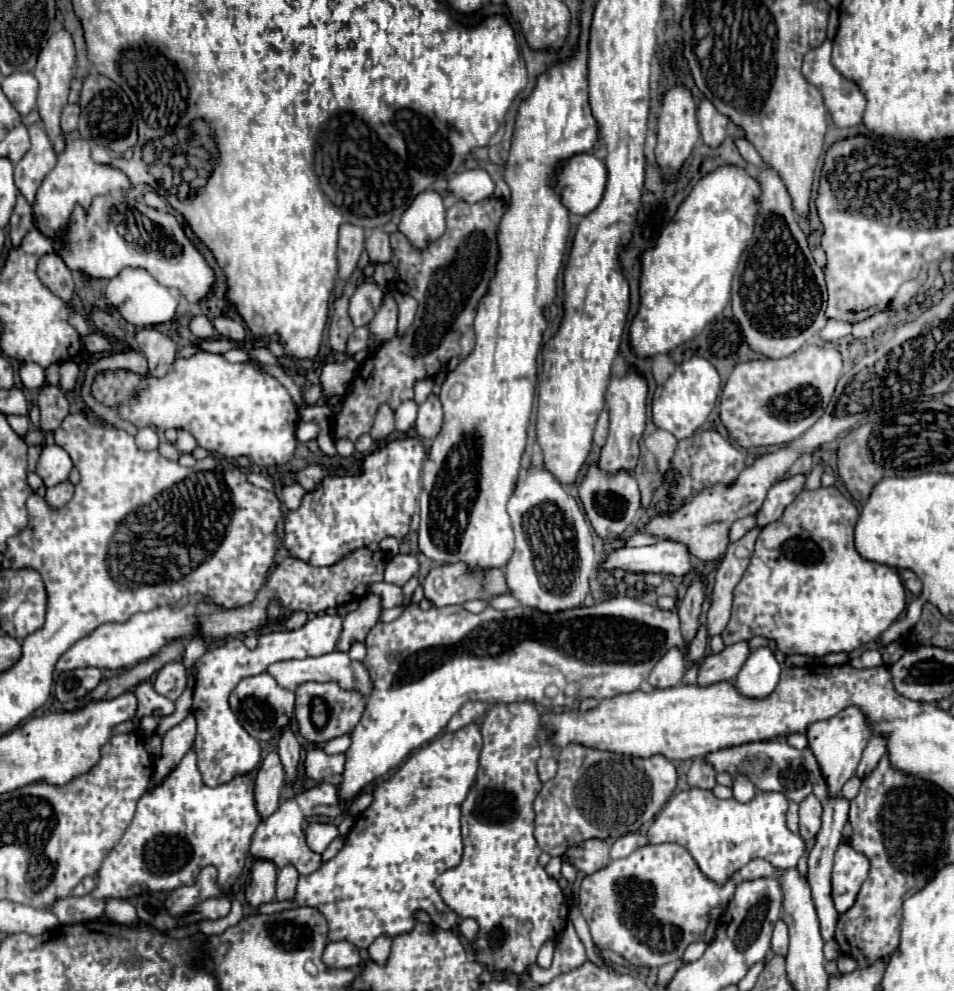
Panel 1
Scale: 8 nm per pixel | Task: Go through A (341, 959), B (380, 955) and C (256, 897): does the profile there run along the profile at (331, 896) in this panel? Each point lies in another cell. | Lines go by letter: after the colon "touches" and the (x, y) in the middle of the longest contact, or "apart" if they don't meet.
A: touches (349, 942)
B: touches (377, 939)
C: touches (265, 903)

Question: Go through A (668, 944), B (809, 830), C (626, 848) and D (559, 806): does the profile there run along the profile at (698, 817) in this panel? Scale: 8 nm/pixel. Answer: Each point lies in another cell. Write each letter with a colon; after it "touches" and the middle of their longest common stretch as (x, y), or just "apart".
A: touches (704, 874)
B: touches (802, 837)
C: touches (647, 837)
D: touches (659, 811)

